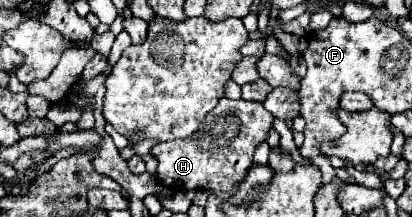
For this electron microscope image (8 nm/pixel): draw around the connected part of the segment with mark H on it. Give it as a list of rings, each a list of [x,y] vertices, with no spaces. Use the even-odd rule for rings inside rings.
[[[223,97],[217,107],[207,113],[203,127],[185,139],[173,139],[159,143],[151,149],[157,157],[157,177],[165,187],[181,187],[187,191],[215,189],[229,191],[241,181],[251,167],[253,151],[267,139],[273,125],[273,115],[265,111],[263,103],[257,101],[231,101]]]

